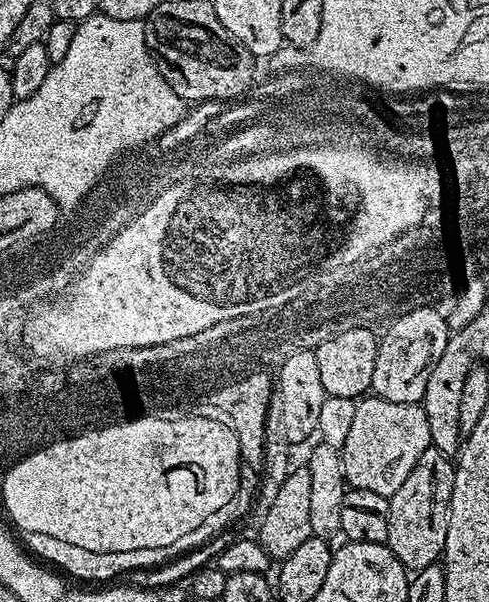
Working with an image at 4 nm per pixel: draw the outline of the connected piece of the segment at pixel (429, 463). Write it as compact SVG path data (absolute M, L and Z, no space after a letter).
M430 445L423 453L423 457L419 457L415 469L411 469L411 473L407 473L407 481L403 481L403 485L399 485L399 489L395 489L395 493L388 496L387 545L391 549L391 553L395 553L397 560L410 573L419 572L425 567L432 567L442 558L447 541L451 489L455 485L454 466L454 460L450 456L439 453L439 449Z

